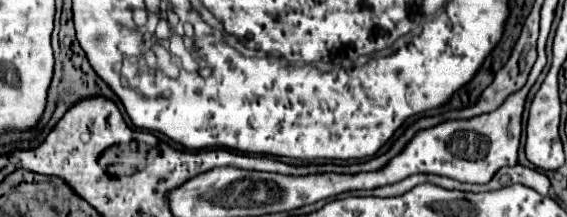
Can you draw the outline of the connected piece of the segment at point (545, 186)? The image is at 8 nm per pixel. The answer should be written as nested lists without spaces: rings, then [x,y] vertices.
[[[521,164],[507,168],[507,184],[515,184],[515,182],[531,186],[539,194],[549,194],[549,188],[551,188],[549,178],[541,170],[527,168],[527,166],[521,166]]]

